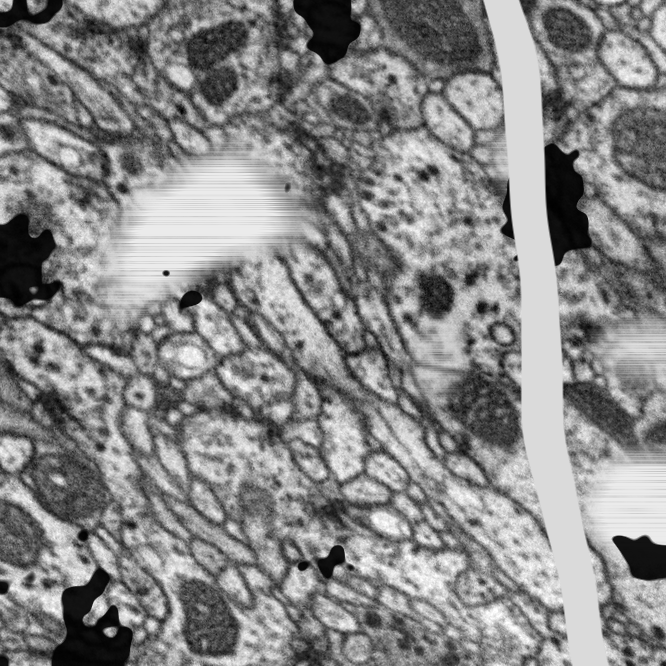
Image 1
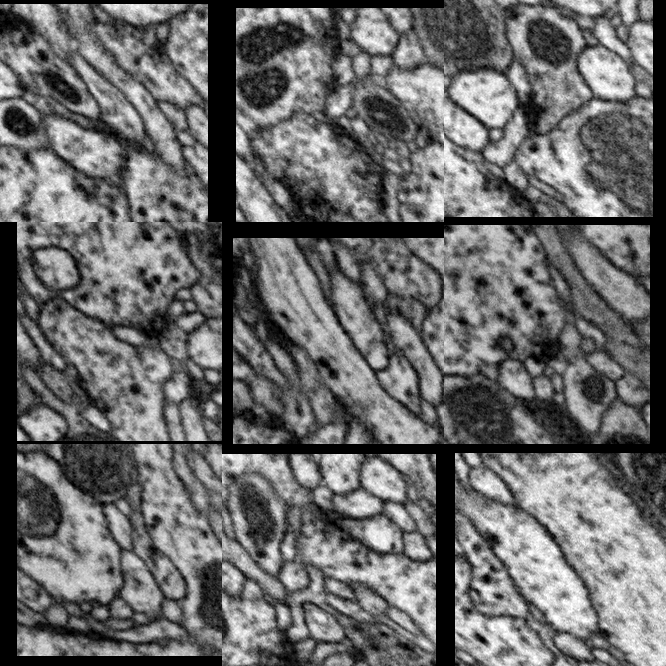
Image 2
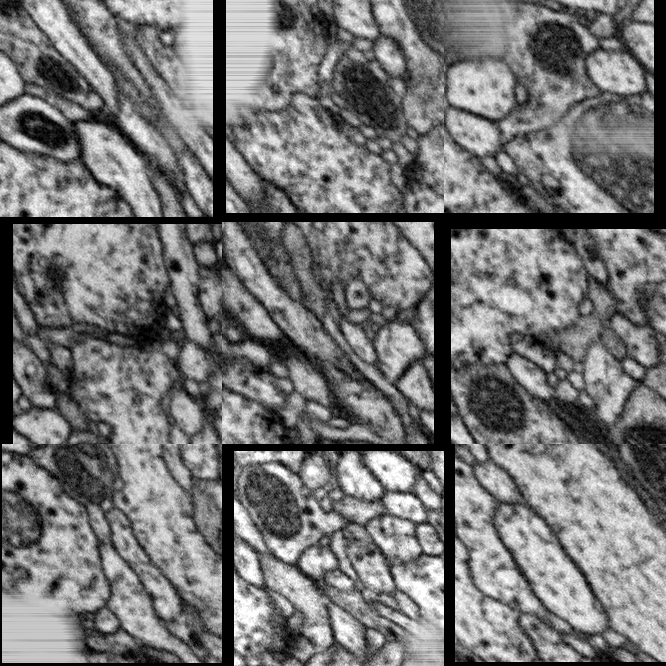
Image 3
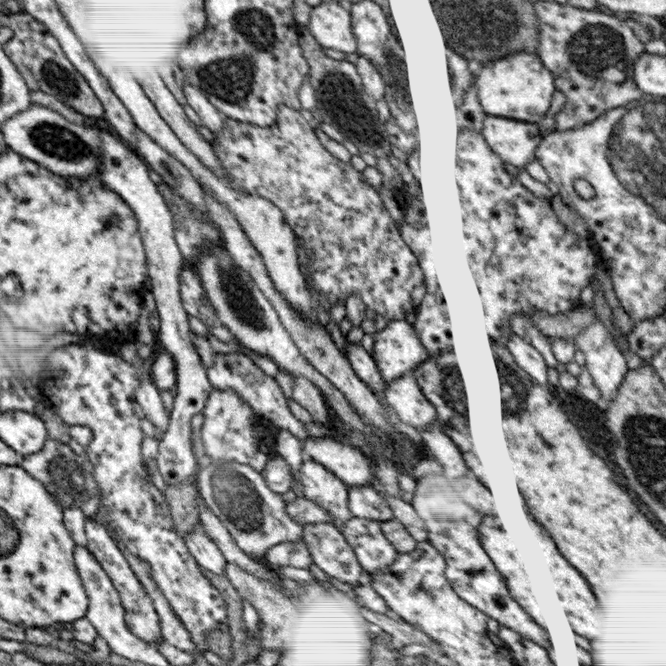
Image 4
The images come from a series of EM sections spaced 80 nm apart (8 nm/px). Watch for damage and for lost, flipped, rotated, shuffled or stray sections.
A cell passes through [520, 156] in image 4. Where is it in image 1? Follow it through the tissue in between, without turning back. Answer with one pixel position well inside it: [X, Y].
[452, 129]

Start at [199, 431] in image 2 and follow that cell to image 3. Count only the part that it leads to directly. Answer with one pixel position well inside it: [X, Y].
[187, 415]

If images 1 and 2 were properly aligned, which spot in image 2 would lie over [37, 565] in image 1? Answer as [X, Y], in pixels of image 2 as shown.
[54, 538]

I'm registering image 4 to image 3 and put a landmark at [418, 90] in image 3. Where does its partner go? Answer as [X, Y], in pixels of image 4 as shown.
[399, 104]

